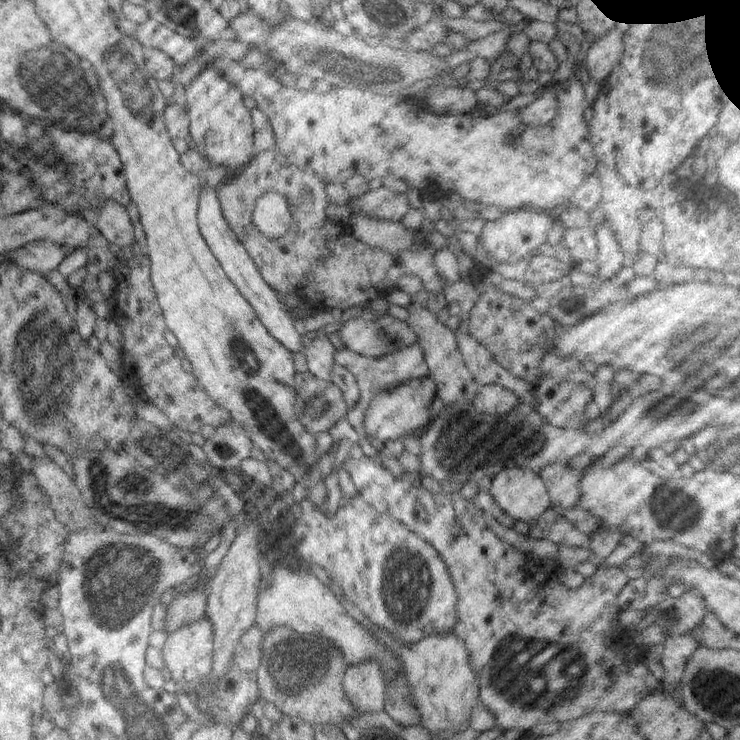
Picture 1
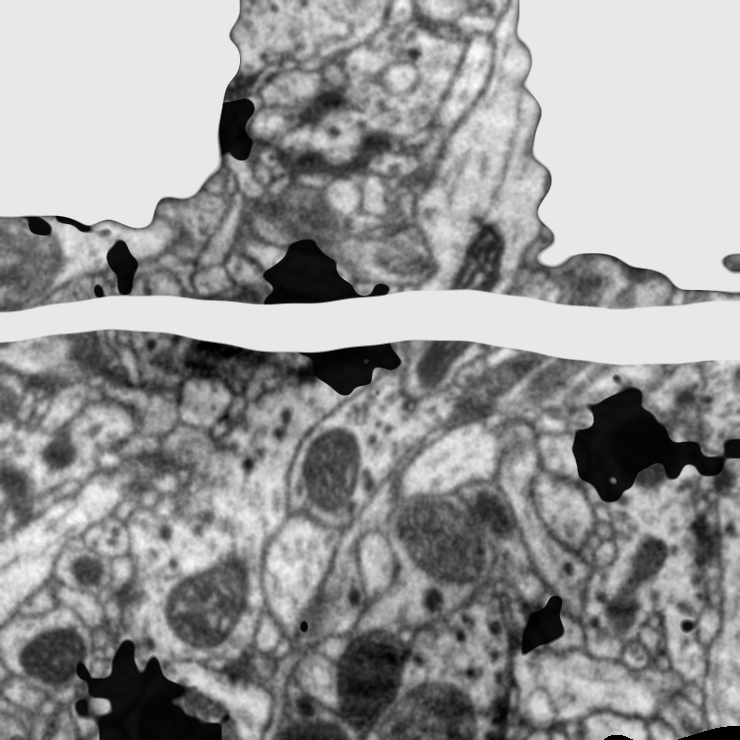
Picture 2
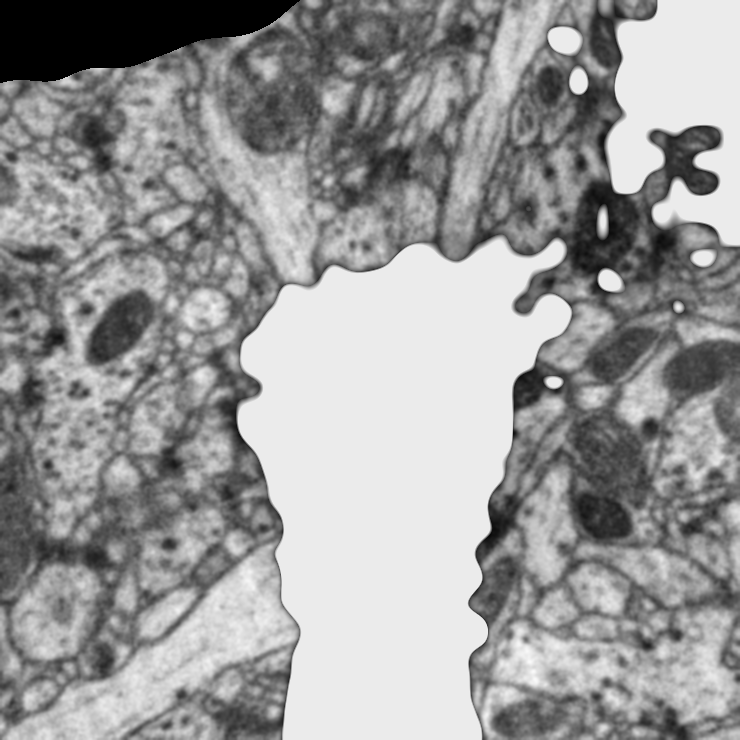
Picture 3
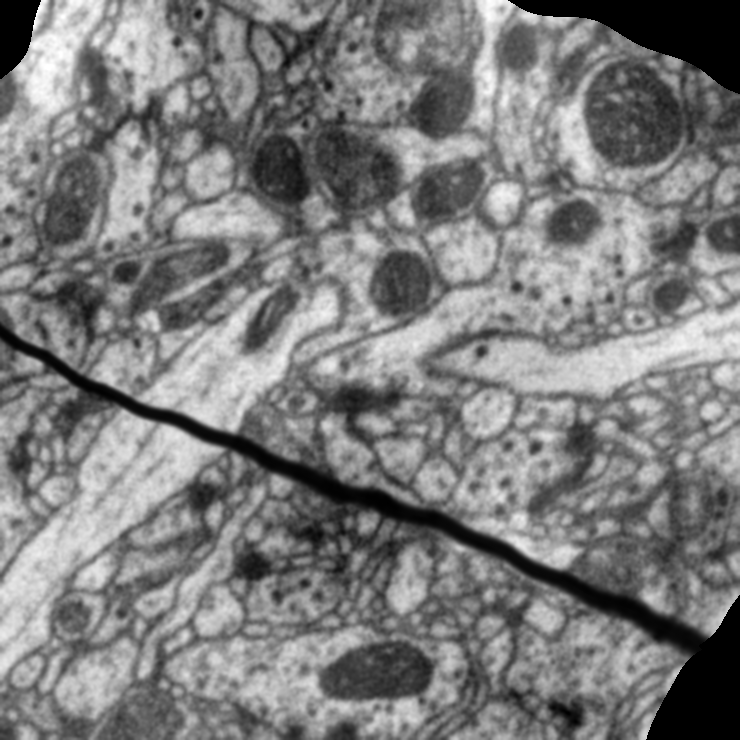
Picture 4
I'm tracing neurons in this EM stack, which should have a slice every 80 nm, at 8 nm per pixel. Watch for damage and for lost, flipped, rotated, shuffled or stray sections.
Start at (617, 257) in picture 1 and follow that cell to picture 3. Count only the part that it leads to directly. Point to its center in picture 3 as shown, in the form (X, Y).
(162, 225)

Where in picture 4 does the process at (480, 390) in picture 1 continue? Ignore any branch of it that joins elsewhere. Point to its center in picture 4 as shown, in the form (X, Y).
(433, 478)

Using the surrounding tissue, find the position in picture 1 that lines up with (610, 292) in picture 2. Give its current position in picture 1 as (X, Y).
(152, 464)

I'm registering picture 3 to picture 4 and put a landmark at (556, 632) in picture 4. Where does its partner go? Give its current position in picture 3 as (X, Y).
(176, 172)

